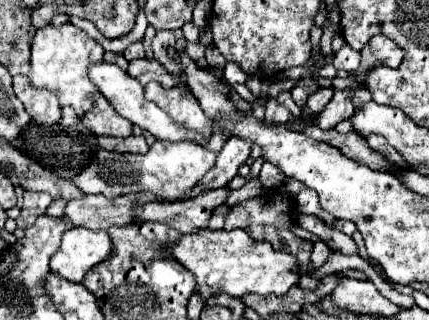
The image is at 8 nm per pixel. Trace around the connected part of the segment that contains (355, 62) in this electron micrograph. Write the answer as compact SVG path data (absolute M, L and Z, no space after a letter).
M341 48L341 52L337 52L337 70L355 72L359 68L359 60L361 60L361 54L357 50Z

